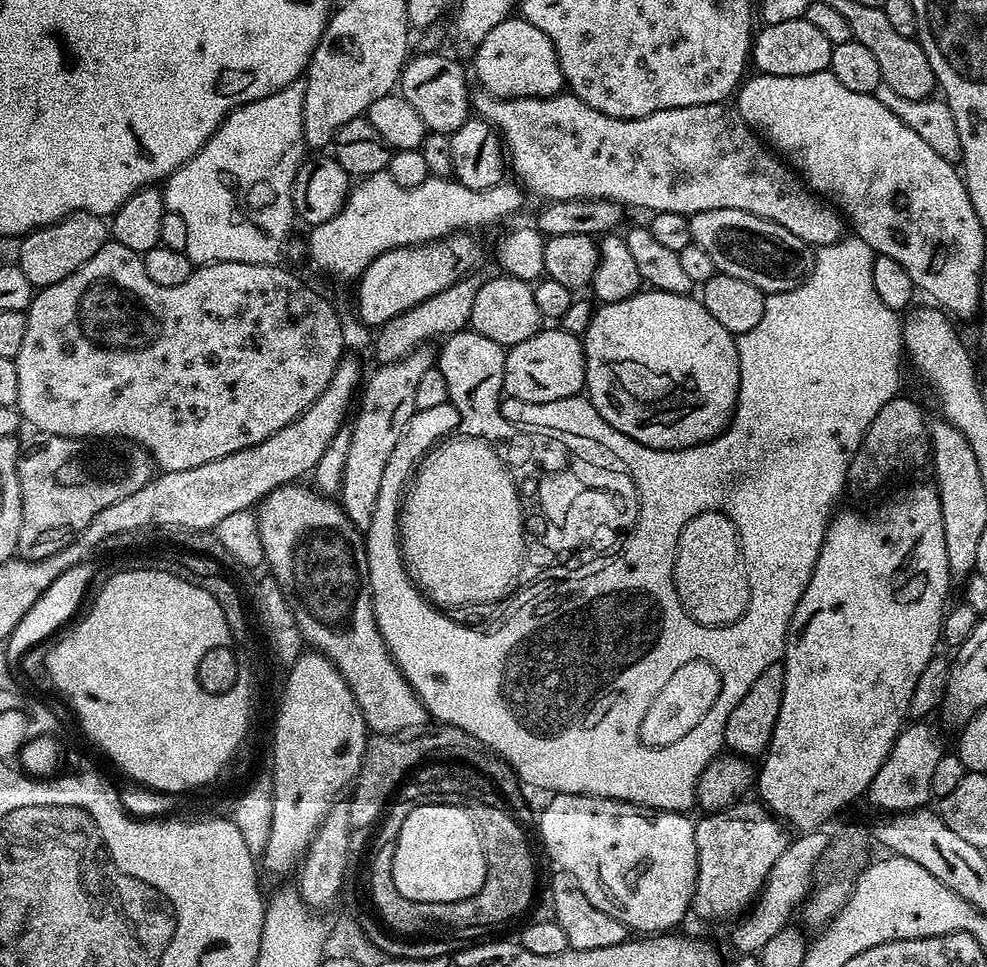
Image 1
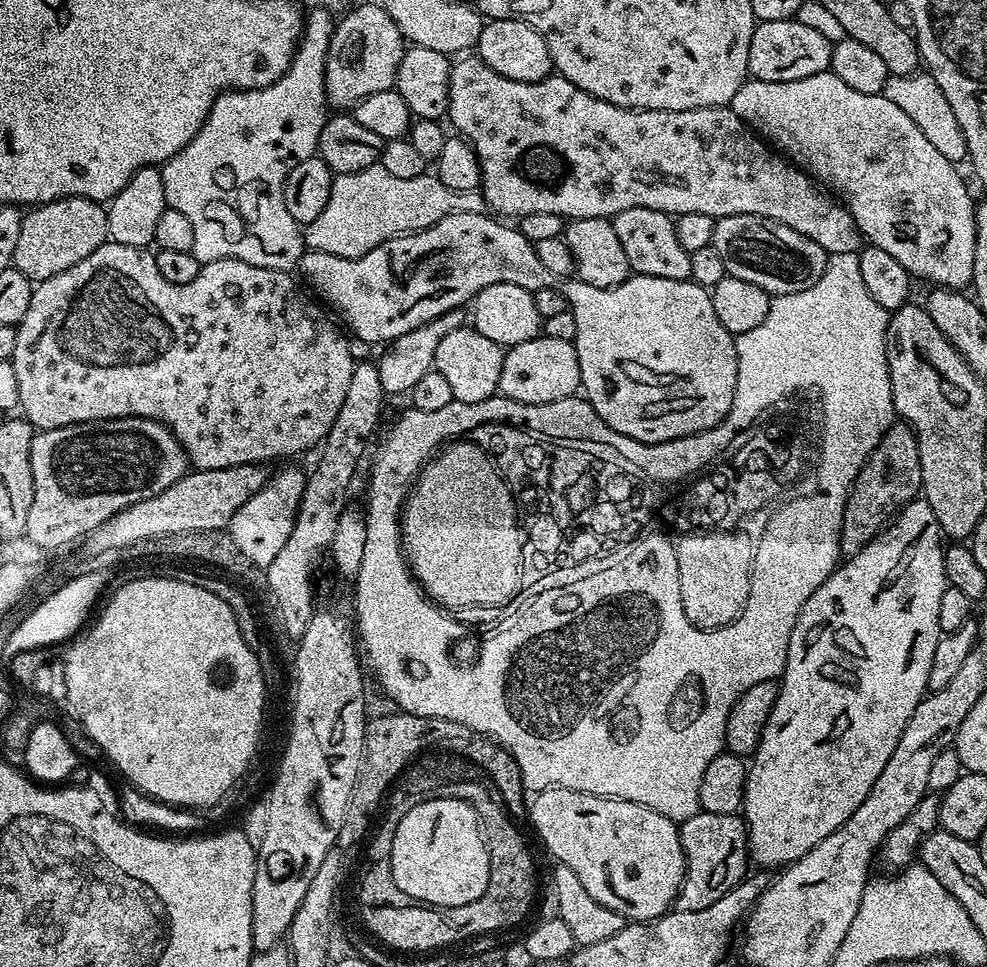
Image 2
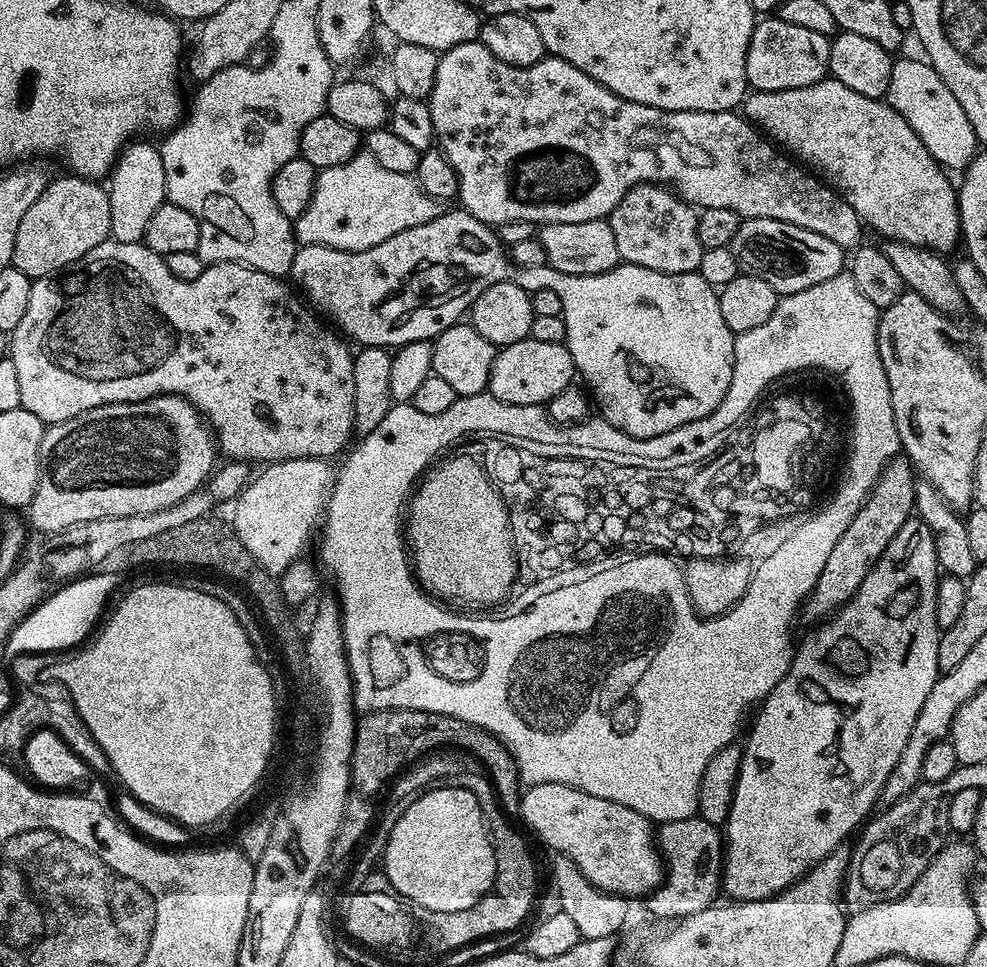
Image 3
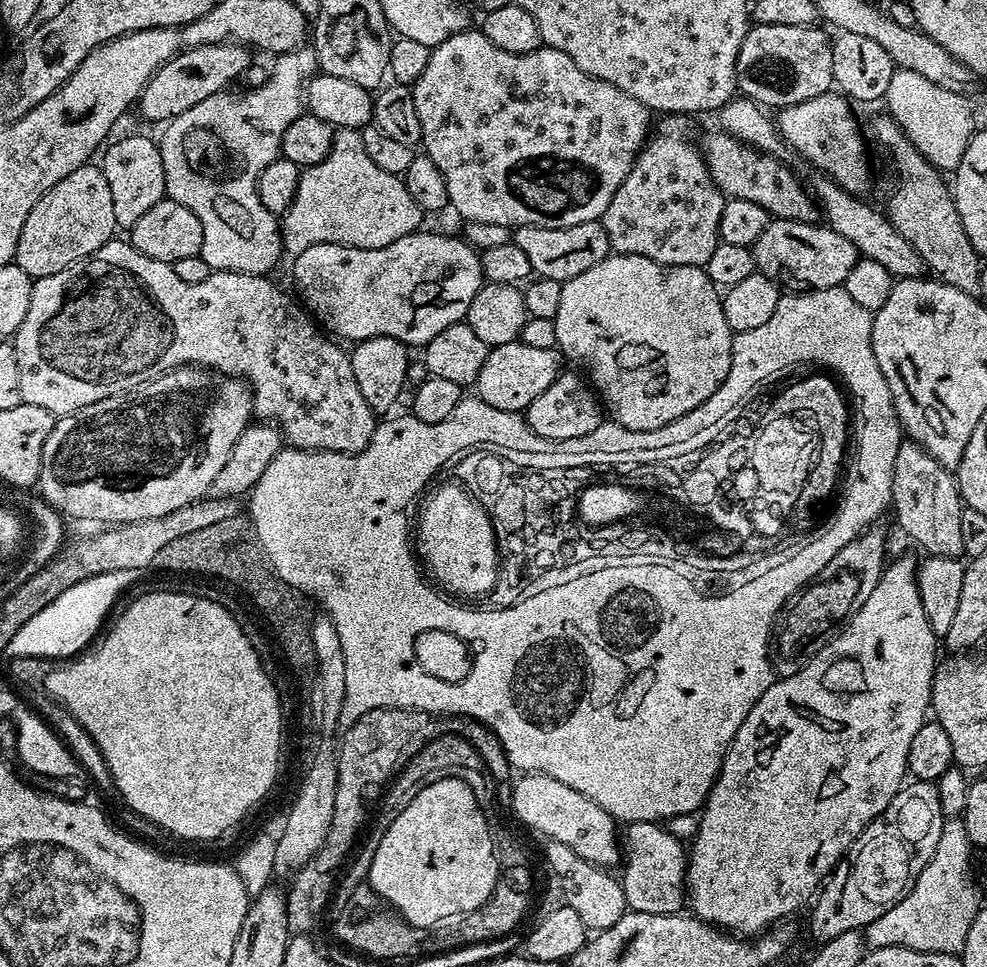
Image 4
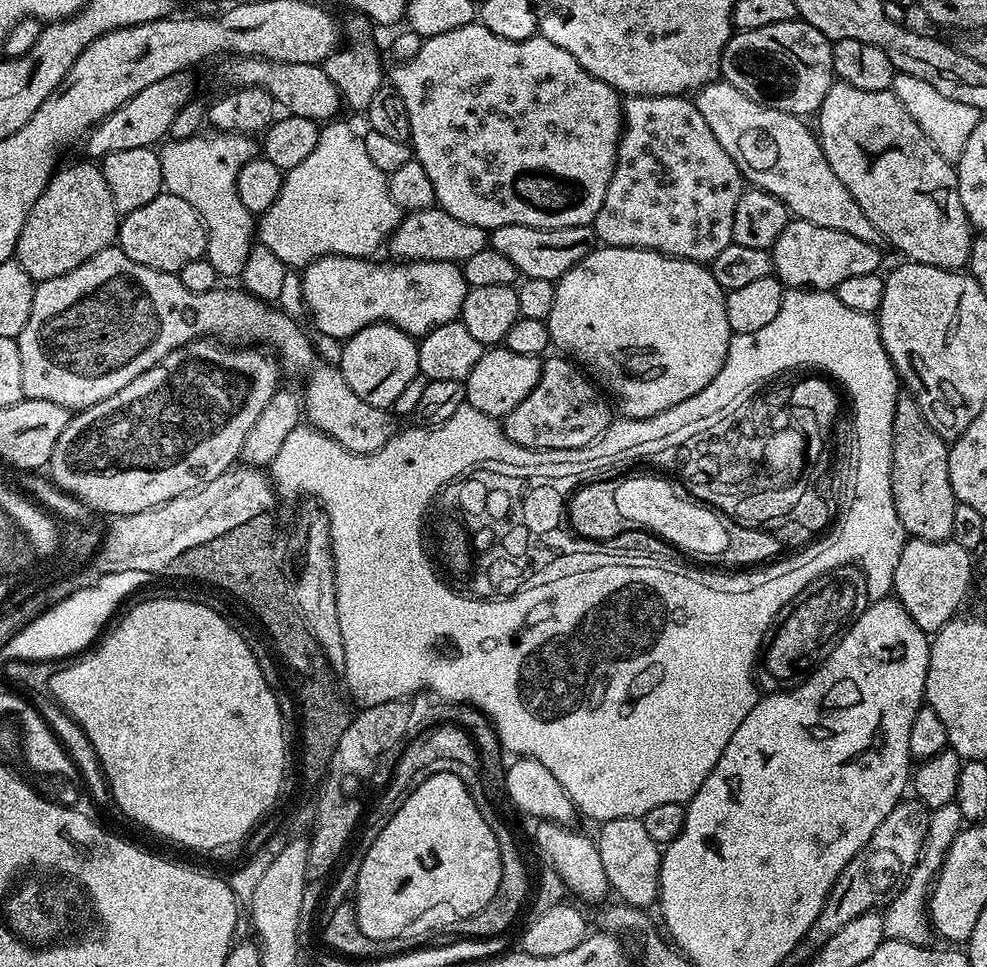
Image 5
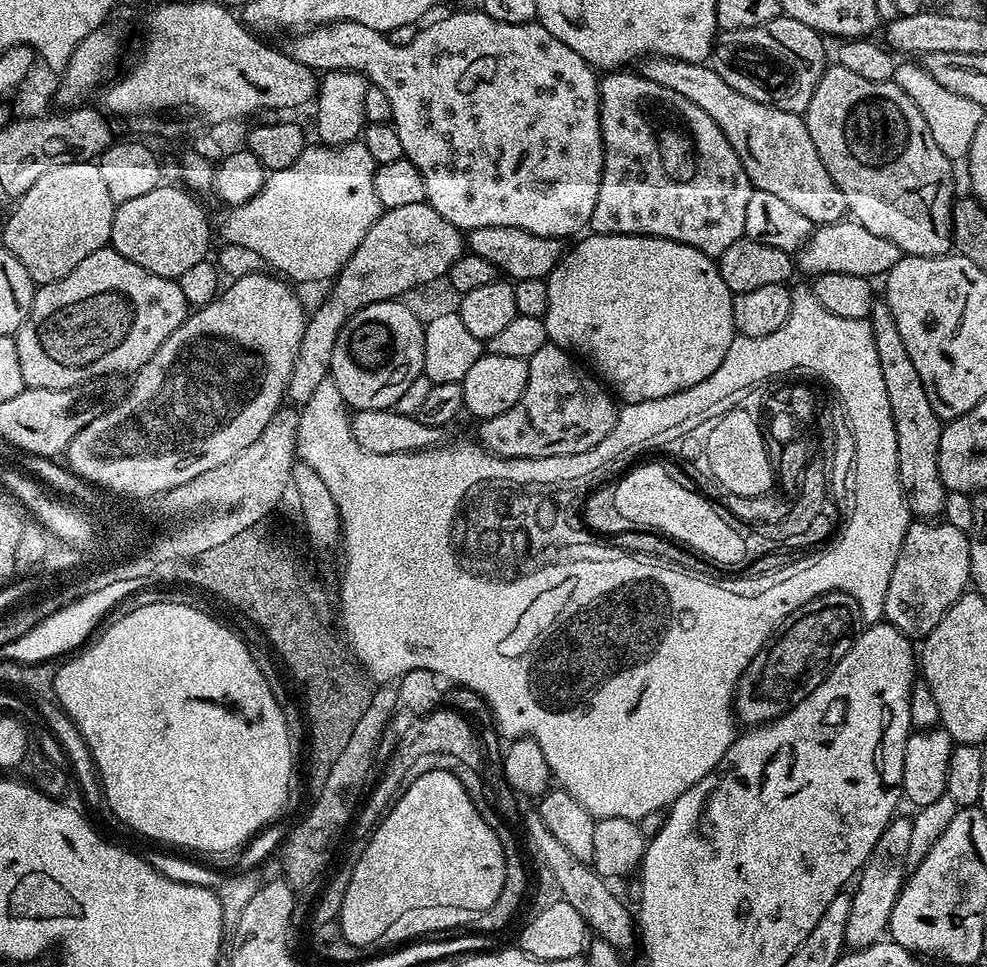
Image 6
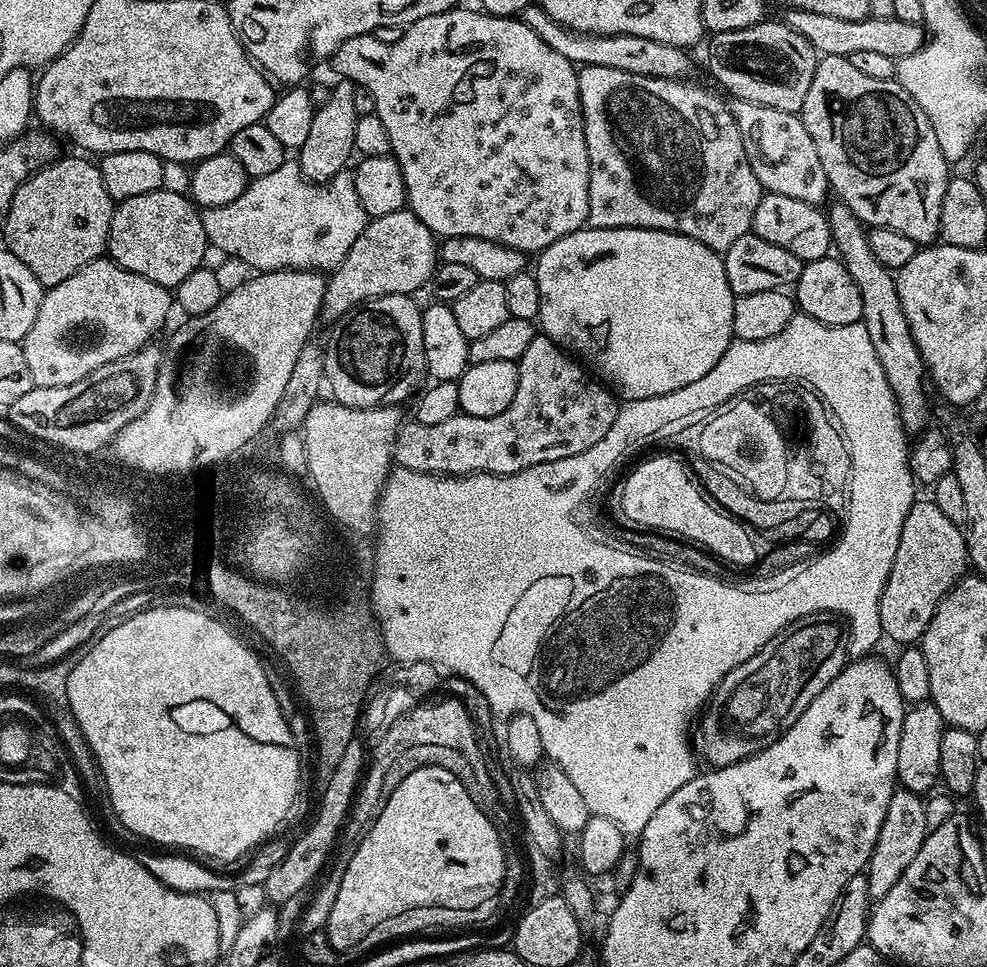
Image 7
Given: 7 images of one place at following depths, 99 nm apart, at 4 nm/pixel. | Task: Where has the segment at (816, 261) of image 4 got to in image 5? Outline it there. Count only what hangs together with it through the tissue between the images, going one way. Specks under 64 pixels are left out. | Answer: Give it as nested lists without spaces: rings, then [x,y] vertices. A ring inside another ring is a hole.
[[[792,218],[772,243],[772,271],[788,290],[835,290],[845,278],[880,272],[880,250],[875,244],[862,242],[862,238],[842,234],[842,230],[826,230],[826,226]]]

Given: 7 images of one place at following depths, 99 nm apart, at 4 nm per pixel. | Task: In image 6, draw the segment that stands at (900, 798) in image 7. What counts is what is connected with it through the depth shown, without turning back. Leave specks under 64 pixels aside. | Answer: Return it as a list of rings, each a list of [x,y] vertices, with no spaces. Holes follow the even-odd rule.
[[[903,814],[897,815],[888,823],[886,830],[882,830],[882,838],[878,838],[870,858],[860,869],[858,883],[855,885],[856,892],[851,893],[849,921],[846,922],[844,942],[849,949],[868,948],[871,944],[878,944],[885,939],[894,902],[906,879],[904,856],[910,846],[911,834],[911,819],[907,815],[905,817]]]

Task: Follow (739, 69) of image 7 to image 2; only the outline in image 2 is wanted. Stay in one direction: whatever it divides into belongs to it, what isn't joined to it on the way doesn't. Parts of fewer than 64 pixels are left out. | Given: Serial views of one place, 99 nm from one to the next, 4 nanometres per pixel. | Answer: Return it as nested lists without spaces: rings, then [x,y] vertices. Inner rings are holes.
[[[795,18],[782,22],[757,23],[750,38],[748,74],[762,82],[798,82],[798,78],[810,78],[819,72],[829,71],[832,63],[832,45],[822,34],[802,26]]]

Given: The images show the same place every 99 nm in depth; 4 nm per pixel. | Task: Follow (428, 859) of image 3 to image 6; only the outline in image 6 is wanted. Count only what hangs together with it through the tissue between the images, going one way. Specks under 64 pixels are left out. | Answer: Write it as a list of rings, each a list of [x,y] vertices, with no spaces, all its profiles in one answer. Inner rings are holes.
[[[446,770],[424,772],[401,792],[396,804],[369,837],[365,853],[358,858],[345,898],[340,903],[338,921],[341,932],[348,942],[368,950],[372,948],[368,940],[372,940],[372,936],[380,936],[380,932],[384,932],[384,928],[404,912],[404,908],[435,904],[452,906],[460,913],[483,914],[498,902],[502,882],[506,882],[504,844],[496,837],[496,829],[490,827],[482,814],[478,814],[470,794],[466,794],[466,786]]]

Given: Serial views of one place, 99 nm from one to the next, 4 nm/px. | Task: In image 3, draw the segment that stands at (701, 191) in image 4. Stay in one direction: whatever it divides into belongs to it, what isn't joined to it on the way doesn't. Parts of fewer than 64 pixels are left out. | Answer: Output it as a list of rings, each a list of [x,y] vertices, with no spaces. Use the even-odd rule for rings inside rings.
[[[639,184],[634,186],[614,206],[614,210],[606,217],[610,230],[614,230],[614,239],[618,245],[618,254],[625,264],[646,266],[646,270],[658,270],[662,274],[686,274],[699,269],[705,248],[698,238],[698,212],[693,205],[687,204],[676,195],[671,187],[662,184]]]

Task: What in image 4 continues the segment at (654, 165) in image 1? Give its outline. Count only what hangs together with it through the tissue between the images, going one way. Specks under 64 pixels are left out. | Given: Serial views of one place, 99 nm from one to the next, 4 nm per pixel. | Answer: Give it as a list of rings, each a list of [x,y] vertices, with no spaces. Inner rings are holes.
[[[469,30],[459,32],[446,42],[442,42],[432,49],[430,62],[426,62],[426,70],[422,70],[422,78],[411,85],[414,106],[418,110],[418,122],[422,122],[422,152],[442,170],[442,178],[446,178],[446,194],[451,211],[464,216],[465,221],[494,222],[519,226],[533,224],[539,228],[561,228],[562,226],[578,226],[578,222],[600,220],[606,206],[610,206],[610,198],[626,182],[626,174],[636,164],[636,156],[644,147],[650,136],[650,109],[638,98],[630,98],[622,90],[618,90],[610,82],[602,82],[590,74],[586,74],[562,50],[542,46],[530,54],[510,54],[510,50],[498,50],[490,38],[486,38],[483,31]],[[715,130],[705,138],[704,144],[702,140],[702,148],[704,159],[708,161],[708,169],[710,170],[710,178],[716,184],[717,190],[727,199],[745,202],[756,202],[758,206],[762,206],[762,210],[768,212],[769,217],[778,220],[797,220],[803,224],[814,224],[821,219],[822,212],[818,207],[817,201],[810,195],[809,189],[800,185],[800,180],[783,164],[782,161],[776,160],[775,155],[762,152],[752,148],[749,144],[736,140],[729,132],[723,130]]]

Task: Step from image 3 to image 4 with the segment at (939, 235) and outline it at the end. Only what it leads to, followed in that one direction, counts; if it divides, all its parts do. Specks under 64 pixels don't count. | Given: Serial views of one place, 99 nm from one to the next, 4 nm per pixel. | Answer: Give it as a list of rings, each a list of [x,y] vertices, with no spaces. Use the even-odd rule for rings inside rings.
[[[836,90],[818,94],[806,102],[786,106],[775,113],[776,128],[780,139],[788,144],[804,160],[809,160],[829,180],[842,186],[854,196],[863,197],[872,184],[872,172],[868,169],[868,152],[864,149],[864,136],[860,124],[852,113],[853,105],[847,96]]]

